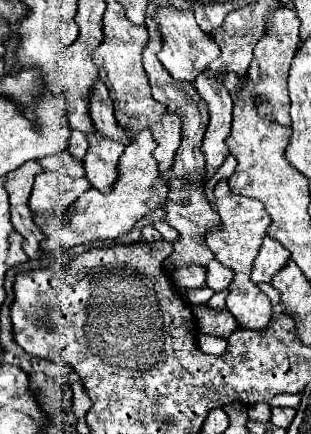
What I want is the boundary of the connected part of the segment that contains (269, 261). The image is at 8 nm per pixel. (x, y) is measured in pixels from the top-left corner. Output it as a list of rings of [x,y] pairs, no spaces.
[[[265,235],[259,255],[253,263],[253,281],[255,283],[271,283],[273,275],[279,269],[283,269],[287,261],[289,261],[289,253],[283,249],[283,245]]]

